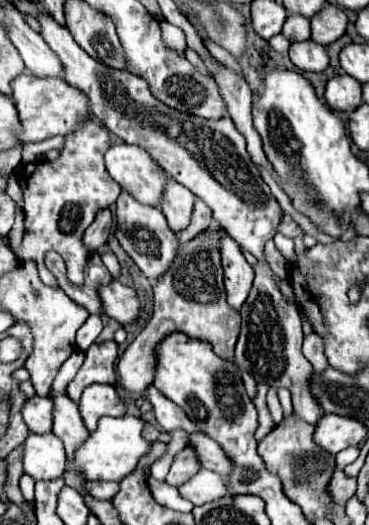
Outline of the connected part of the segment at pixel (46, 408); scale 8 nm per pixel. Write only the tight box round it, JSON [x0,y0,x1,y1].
[22,396,54,434]

